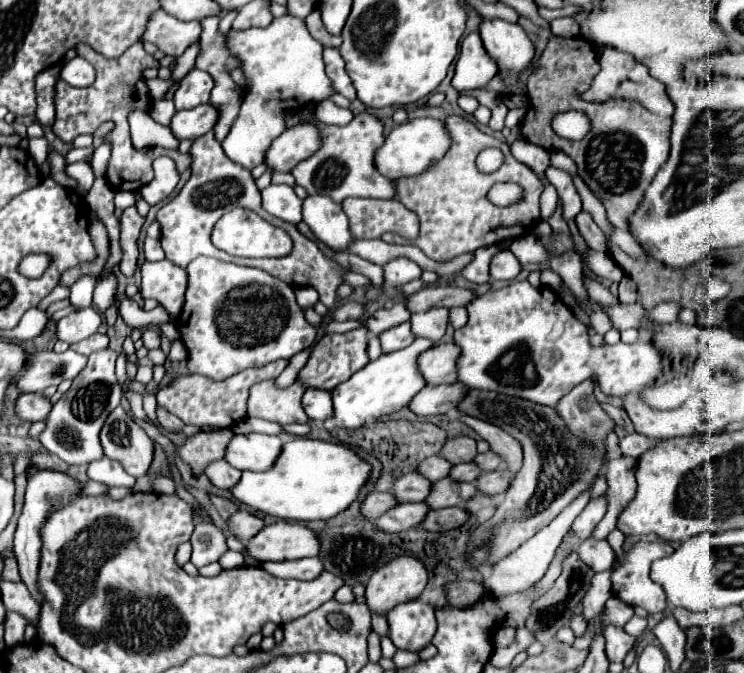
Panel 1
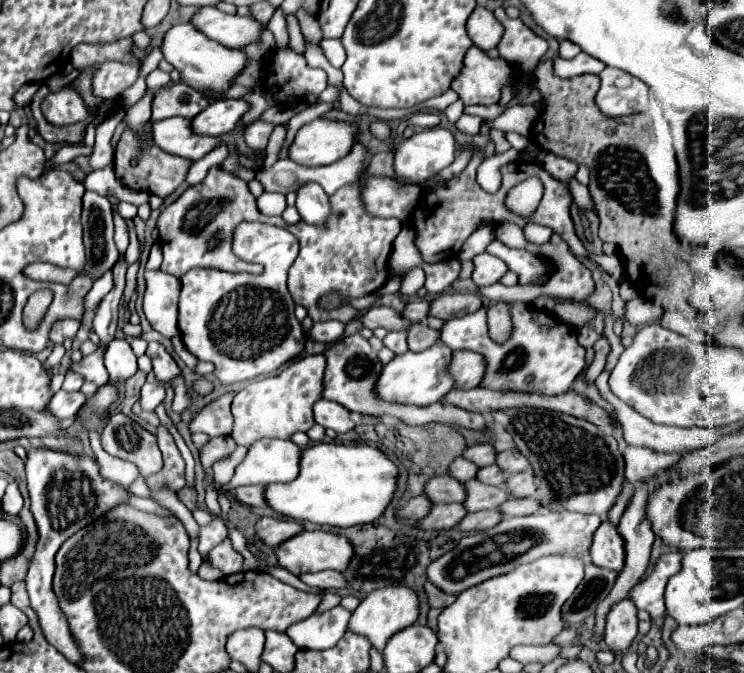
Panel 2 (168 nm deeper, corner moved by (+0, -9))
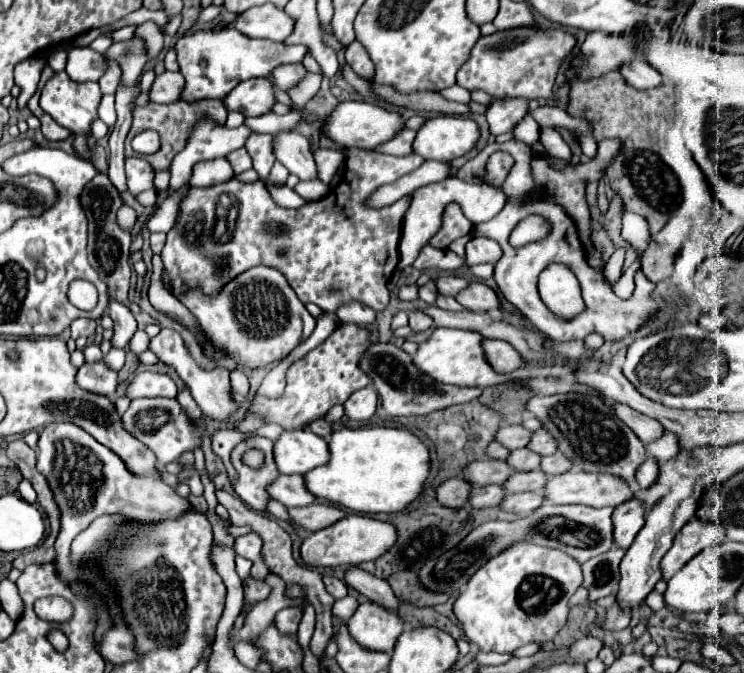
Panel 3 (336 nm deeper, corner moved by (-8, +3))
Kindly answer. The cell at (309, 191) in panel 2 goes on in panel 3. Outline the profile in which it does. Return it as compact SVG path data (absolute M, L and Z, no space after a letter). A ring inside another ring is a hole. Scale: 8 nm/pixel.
M290 130L274 138L276 138L276 144L274 144L276 160L280 160L288 168L290 174L298 176L300 180L318 178L316 162L310 152L310 142L302 134L298 134L296 130Z

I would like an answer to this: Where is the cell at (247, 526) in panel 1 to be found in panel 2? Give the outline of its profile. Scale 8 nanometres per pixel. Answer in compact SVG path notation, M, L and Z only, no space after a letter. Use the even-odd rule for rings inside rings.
M262 518L256 524L256 536L260 540L264 540L270 548L280 546L282 542L286 542L288 538L300 534L304 530L304 526L300 522L294 520L278 520L278 518Z

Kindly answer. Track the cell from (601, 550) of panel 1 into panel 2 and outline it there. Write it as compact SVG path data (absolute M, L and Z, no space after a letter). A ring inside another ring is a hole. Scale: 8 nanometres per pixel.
M604 520L596 530L590 548L590 558L600 568L612 568L616 572L624 568L624 558L626 558L624 540L612 522Z

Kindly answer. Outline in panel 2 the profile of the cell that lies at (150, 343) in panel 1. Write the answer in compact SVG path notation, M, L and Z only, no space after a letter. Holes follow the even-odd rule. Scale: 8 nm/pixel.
M150 342L146 354L152 358L154 374L156 374L156 380L158 380L158 382L172 384L172 382L182 374L180 368L176 366L174 358L168 354L168 350L166 350L160 342Z

